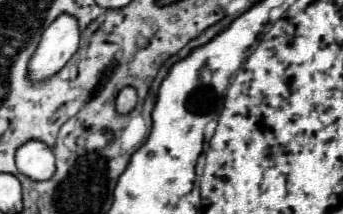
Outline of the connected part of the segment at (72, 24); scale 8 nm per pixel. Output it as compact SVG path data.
M57 17L43 33L27 65L31 81L45 81L59 73L79 47L79 25L75 17Z

